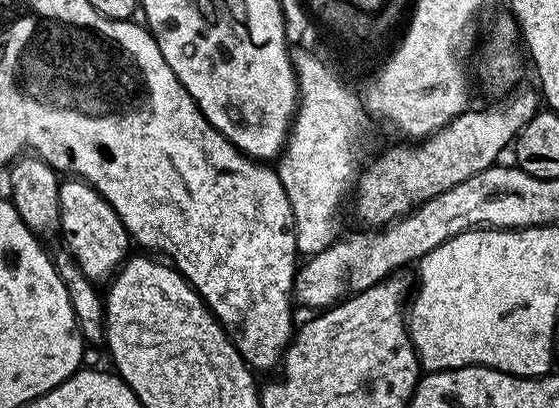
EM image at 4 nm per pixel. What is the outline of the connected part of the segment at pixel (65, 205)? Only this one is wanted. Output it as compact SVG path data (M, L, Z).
M65 179L59 187L59 215L59 233L62 238L65 236L64 248L77 260L79 267L83 267L83 275L94 283L108 282L131 253L129 232L123 227L119 215L115 215L111 203L107 203L107 199L103 199L103 195L87 182Z

